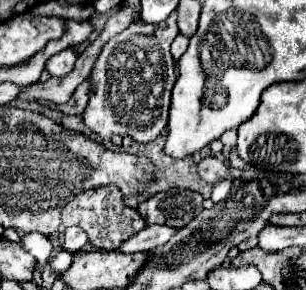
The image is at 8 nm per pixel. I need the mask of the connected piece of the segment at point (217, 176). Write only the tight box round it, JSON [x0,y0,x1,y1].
[199,157,241,183]

